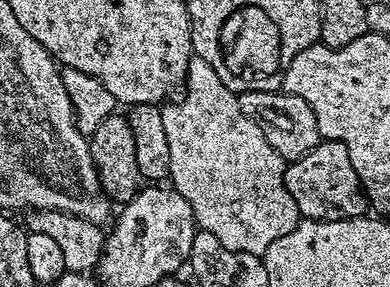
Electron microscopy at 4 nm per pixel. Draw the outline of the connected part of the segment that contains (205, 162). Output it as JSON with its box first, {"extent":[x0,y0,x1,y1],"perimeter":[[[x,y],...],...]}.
{"extent":[161,56,301,255],"perimeter":[[[192,56],[182,93],[183,98],[180,101],[172,100],[162,106],[161,120],[165,123],[165,135],[169,138],[170,184],[187,200],[195,216],[195,224],[202,232],[215,236],[223,246],[229,247],[229,251],[245,251],[261,255],[267,250],[269,243],[273,243],[273,239],[281,239],[281,235],[289,235],[289,231],[296,229],[301,220],[297,203],[293,203],[293,195],[289,195],[283,182],[285,159],[277,151],[273,151],[273,147],[269,147],[269,139],[265,139],[265,135],[261,135],[261,127],[257,127],[257,123],[253,123],[253,119],[249,119],[249,115],[245,115],[245,111],[241,111],[237,94],[229,87],[225,87],[225,83],[221,83],[221,79],[217,79],[217,71],[213,71],[213,67],[209,67],[209,63],[205,63],[205,59]]]}

